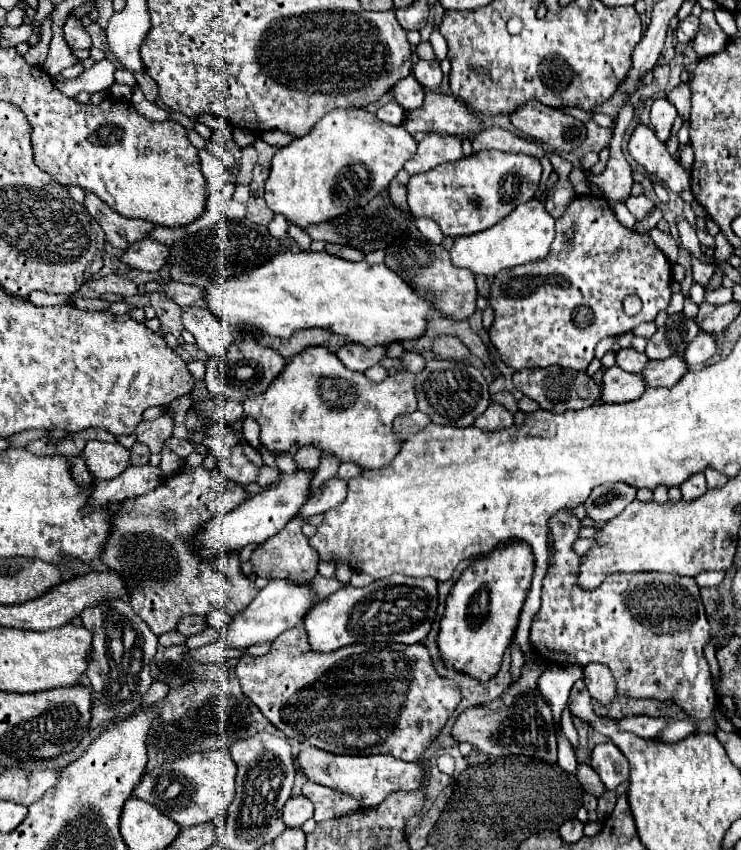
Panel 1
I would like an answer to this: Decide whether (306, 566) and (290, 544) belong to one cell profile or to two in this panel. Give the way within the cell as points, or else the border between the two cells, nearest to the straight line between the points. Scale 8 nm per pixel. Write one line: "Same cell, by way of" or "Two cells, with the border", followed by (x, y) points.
Same cell, by way of (306, 550)

